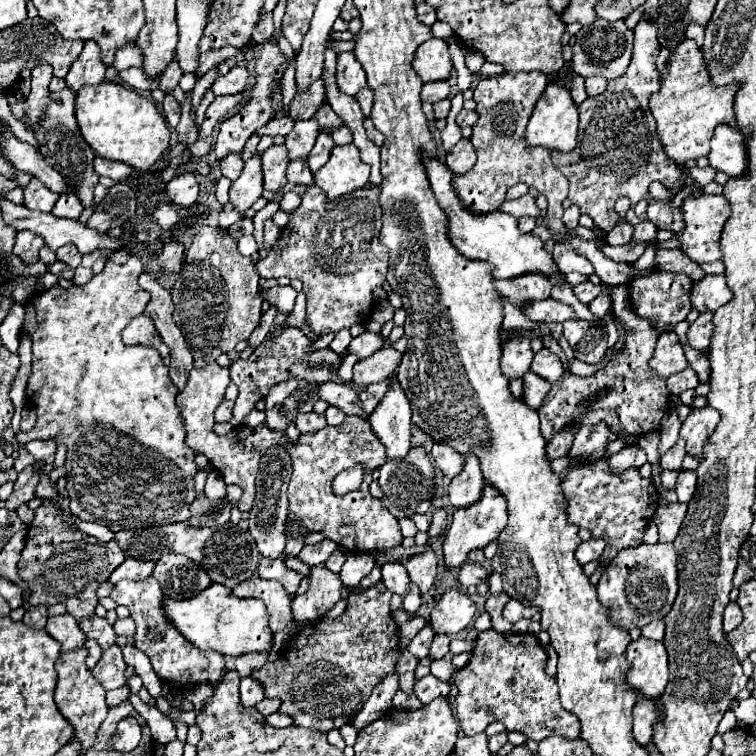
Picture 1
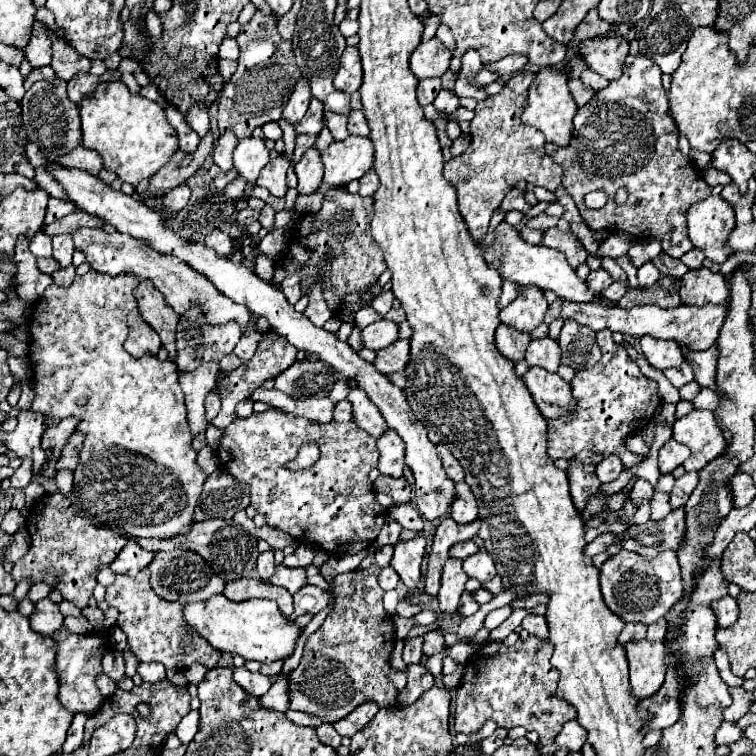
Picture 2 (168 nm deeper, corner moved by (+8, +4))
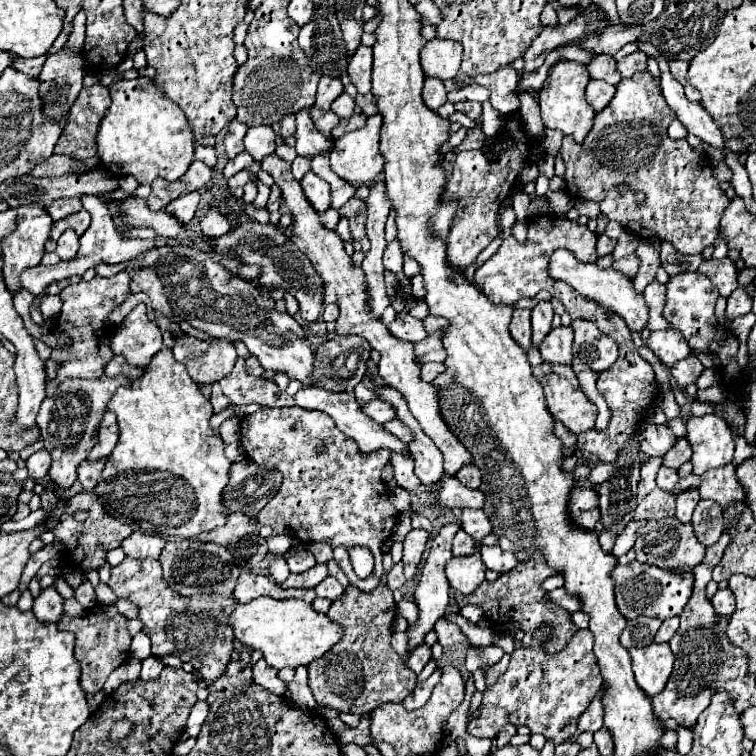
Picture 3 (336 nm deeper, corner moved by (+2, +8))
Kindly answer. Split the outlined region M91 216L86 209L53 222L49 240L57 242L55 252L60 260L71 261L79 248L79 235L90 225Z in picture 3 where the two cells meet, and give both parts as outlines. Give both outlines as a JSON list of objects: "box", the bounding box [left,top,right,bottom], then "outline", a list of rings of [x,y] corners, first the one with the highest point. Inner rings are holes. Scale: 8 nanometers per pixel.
[{"box":[49,209,91,242],"outline":[[[81,209],[77,213],[73,213],[73,215],[63,217],[62,220],[53,222],[49,240],[58,242],[58,238],[67,230],[74,230],[78,235],[82,235],[90,225],[90,221],[91,216],[86,209]]]},{"box":[55,230,79,261],"outline":[[[67,230],[58,238],[55,252],[60,260],[71,261],[76,257],[79,248],[79,235],[74,230]]]}]

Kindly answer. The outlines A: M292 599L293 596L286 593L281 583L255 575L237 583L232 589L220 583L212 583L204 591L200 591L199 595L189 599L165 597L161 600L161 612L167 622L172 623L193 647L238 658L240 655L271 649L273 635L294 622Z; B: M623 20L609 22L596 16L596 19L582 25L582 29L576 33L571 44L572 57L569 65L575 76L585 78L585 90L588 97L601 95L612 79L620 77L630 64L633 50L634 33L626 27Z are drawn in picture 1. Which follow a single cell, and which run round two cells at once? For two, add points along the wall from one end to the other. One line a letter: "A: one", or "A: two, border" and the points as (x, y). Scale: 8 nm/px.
A: two, border (232, 589), (231, 591), (238, 596), (255, 597), (263, 603), (272, 635)
B: two, border (585, 78), (590, 75), (598, 75), (609, 81)

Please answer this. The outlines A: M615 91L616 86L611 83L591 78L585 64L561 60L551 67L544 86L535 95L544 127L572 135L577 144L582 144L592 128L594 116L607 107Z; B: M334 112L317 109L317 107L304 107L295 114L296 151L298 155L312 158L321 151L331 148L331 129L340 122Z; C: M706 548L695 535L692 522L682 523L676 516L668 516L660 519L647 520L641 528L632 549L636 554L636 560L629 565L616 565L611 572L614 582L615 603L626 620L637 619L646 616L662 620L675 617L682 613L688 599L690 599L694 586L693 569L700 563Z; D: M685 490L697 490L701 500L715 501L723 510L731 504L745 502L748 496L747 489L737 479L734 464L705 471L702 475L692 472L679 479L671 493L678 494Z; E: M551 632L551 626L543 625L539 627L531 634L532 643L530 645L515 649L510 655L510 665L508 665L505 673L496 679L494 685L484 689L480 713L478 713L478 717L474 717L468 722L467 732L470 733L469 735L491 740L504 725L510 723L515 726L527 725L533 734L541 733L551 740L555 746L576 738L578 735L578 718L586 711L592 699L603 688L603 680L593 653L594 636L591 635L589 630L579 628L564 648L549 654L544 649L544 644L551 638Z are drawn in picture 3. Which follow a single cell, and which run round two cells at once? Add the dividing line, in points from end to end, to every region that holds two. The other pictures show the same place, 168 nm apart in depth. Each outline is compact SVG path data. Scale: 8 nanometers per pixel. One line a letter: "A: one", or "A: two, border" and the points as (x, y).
A: two, border (591, 78), (586, 84), (584, 95), (587, 102), (597, 111)
B: two, border (311, 108), (310, 118), (313, 124), (323, 134), (329, 135)
C: two, border (636, 560), (639, 559), (663, 569), (692, 570)
D: one
E: one

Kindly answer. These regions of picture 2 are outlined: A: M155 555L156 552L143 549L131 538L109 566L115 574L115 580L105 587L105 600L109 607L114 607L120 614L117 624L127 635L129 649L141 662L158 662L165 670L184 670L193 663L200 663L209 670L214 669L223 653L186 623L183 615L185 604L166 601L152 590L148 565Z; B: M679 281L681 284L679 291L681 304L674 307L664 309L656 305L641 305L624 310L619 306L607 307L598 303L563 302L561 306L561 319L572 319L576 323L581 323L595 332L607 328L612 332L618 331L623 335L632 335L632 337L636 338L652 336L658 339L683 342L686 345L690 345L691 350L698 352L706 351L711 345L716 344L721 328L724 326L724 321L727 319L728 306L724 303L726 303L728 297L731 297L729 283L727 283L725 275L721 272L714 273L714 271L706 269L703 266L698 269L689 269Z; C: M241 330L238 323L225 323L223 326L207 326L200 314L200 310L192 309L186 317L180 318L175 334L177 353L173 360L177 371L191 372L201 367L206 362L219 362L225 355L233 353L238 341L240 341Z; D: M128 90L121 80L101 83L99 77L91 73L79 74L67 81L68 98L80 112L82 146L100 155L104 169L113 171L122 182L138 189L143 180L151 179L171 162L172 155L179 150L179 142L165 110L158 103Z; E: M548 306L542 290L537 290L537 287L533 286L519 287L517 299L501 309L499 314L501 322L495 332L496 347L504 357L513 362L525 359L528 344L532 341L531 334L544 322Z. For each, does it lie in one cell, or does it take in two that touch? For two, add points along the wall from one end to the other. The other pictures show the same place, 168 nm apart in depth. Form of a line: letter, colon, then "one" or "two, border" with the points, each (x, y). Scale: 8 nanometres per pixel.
A: two, border (147, 568), (144, 567), (132, 575), (115, 574)
B: two, border (681, 304), (697, 306), (708, 303), (723, 304)
C: one
D: two, border (100, 82), (95, 90), (79, 105), (79, 108)
E: two, border (500, 322), (515, 328), (530, 334)

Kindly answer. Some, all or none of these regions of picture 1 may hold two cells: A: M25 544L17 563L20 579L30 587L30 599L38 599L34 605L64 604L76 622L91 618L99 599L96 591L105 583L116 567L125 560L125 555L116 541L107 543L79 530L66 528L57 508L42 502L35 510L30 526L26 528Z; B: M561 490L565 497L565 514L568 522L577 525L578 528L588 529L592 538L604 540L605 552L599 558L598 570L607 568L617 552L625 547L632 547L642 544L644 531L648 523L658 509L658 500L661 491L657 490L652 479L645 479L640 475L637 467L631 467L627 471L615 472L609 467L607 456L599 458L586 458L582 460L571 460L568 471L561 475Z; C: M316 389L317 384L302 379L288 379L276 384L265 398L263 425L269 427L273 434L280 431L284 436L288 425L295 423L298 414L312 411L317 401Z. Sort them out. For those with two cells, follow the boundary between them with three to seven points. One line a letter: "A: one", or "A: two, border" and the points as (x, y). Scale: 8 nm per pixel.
A: one
B: one
C: one

